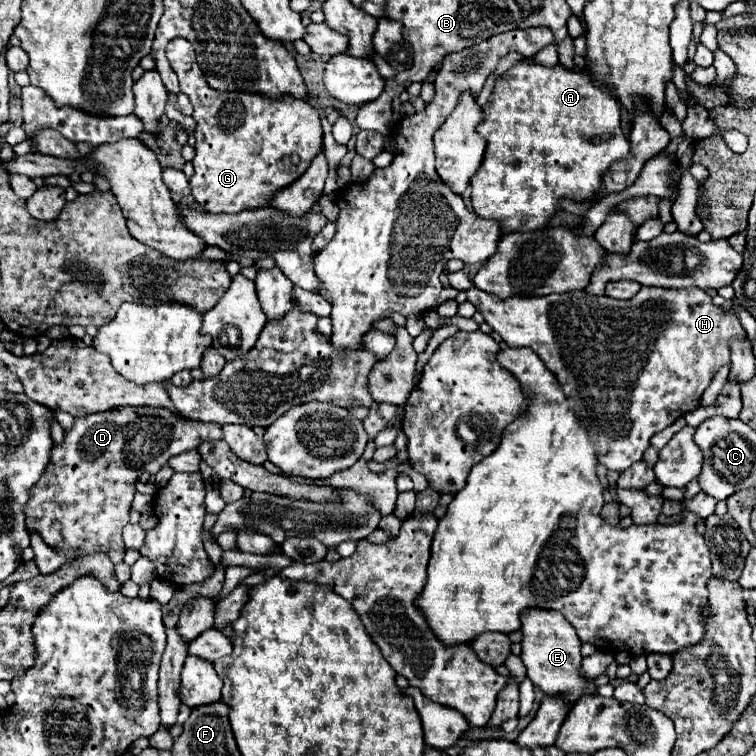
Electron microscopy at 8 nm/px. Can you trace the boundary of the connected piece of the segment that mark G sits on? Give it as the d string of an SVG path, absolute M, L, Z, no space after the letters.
M174 38L166 56L178 74L180 90L188 94L196 120L192 196L206 212L242 212L268 206L272 194L306 172L312 158L322 150L322 126L318 110L306 100L282 94L270 100L254 92L220 92L208 86L204 72L188 40Z

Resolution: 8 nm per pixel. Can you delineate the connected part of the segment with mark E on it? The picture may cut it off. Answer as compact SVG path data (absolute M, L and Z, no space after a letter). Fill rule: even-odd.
M526 608L520 616L522 620L522 662L526 666L526 676L532 684L540 686L542 692L552 696L564 696L568 702L576 702L585 692L586 682L582 678L582 643L570 622L556 610L544 608Z

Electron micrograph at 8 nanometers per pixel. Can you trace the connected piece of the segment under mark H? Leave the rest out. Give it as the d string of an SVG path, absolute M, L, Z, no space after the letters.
M472 286L466 290L466 296L508 346L528 346L542 358L556 374L570 408L578 414L586 430L588 424L602 424L590 438L598 450L600 464L616 472L624 472L640 462L656 432L700 406L700 398L714 374L730 362L730 340L746 340L746 330L734 310L722 310L712 304L712 298L702 288L674 290L642 286L634 298L616 300L610 296L594 296L584 290L530 298L500 298Z

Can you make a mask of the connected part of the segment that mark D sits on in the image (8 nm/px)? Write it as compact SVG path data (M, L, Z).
M122 406L122 408L112 408L112 410L106 410L102 414L90 414L90 416L84 416L84 418L76 418L74 426L66 432L64 436L64 444L62 446L54 446L54 452L52 452L52 458L50 458L50 464L46 466L46 472L42 474L42 480L38 480L38 484L32 488L30 492L30 502L26 504L26 528L30 532L38 532L44 542L48 546L52 546L58 554L62 556L68 556L68 558L80 558L80 556L86 556L90 552L106 552L110 556L110 560L114 564L120 564L122 558L124 558L124 542L122 542L122 528L128 524L128 512L130 512L130 504L132 504L132 498L136 494L136 488L134 488L134 482L138 480L140 476L140 470L144 468L144 472L150 472L150 474L156 474L172 456L178 456L182 452L188 452L188 450L196 450L200 448L200 444L204 440L220 440L222 438L222 432L220 432L220 424L210 424L210 422L200 422L200 420L190 420L190 418L180 418L176 416L174 412L170 412L168 408L144 408L144 414L140 414L138 410L142 408L132 408L132 406Z

